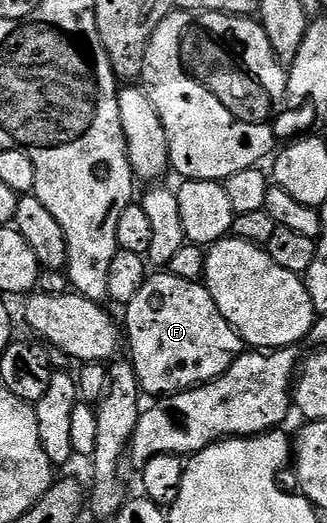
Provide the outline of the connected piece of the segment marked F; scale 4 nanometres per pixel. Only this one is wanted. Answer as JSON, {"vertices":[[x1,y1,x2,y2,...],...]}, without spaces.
{"vertices":[[171,273,149,274,126,311,126,347,132,350,130,362,145,396,176,395,211,383,246,350,244,340,222,317,214,297,200,281,186,281]]}

